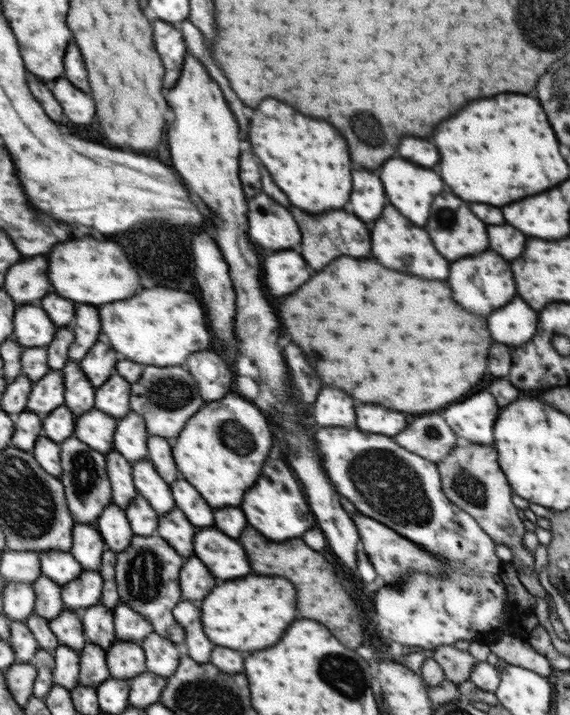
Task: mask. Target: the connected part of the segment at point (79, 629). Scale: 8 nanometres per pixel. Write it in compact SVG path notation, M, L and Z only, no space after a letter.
M66 609L58 618L51 620L52 628L63 644L79 651L83 651L90 641L82 615L82 612Z

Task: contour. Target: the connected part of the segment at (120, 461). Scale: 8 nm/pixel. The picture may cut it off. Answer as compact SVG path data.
M115 448L106 454L106 458L107 471L113 494L112 503L114 503L116 506L119 506L120 508L125 509L137 495L137 490L133 481L133 465L129 462L129 460L126 460L126 458L124 458L120 452L116 451Z

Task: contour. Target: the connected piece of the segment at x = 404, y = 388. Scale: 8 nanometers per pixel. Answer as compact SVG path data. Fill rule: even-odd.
M340 258L334 266L328 264L318 272L300 292L280 304L280 316L284 316L286 334L316 360L324 384L344 388L352 392L360 402L384 404L386 408L396 408L400 412L434 412L444 408L458 398L470 394L470 390L482 380L488 366L488 350L492 346L492 336L484 316L474 316L466 312L458 302L452 300L452 290L440 280L422 280L412 274L402 274L388 270L376 260L356 260Z

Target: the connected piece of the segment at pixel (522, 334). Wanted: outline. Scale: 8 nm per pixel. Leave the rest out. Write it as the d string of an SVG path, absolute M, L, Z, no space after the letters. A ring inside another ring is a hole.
M516 296L516 300L508 304L508 308L492 312L488 320L492 320L492 332L496 332L496 342L506 342L506 346L520 346L530 342L536 334L538 314L520 296Z

